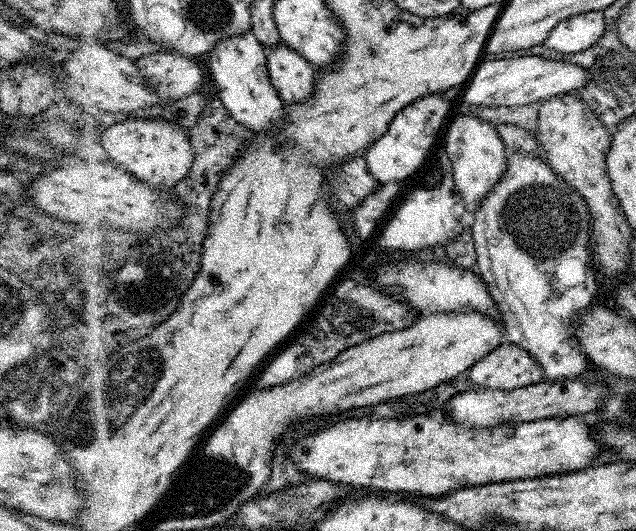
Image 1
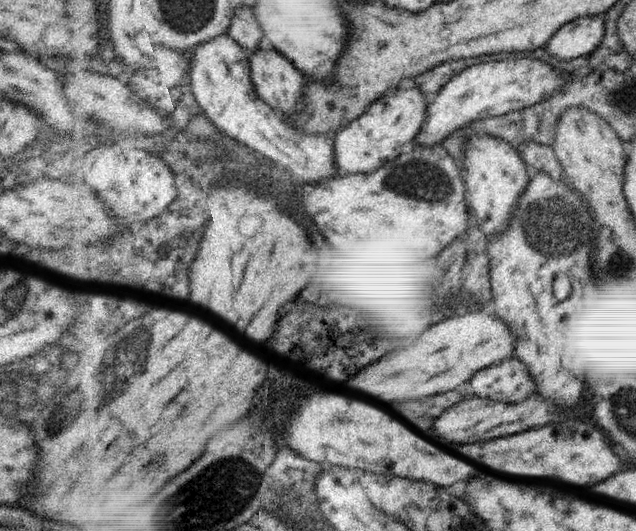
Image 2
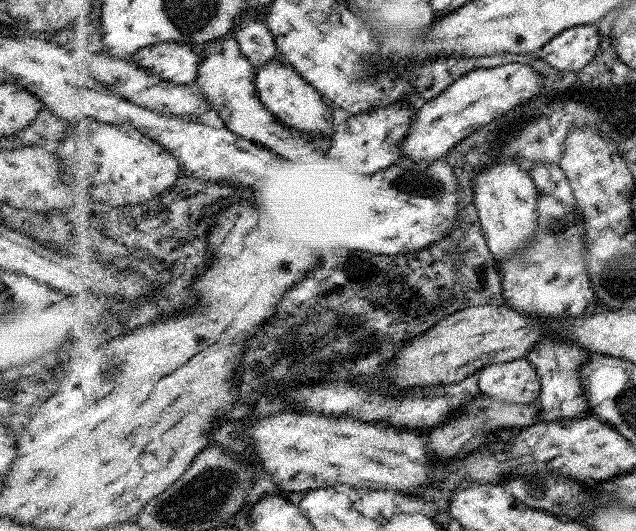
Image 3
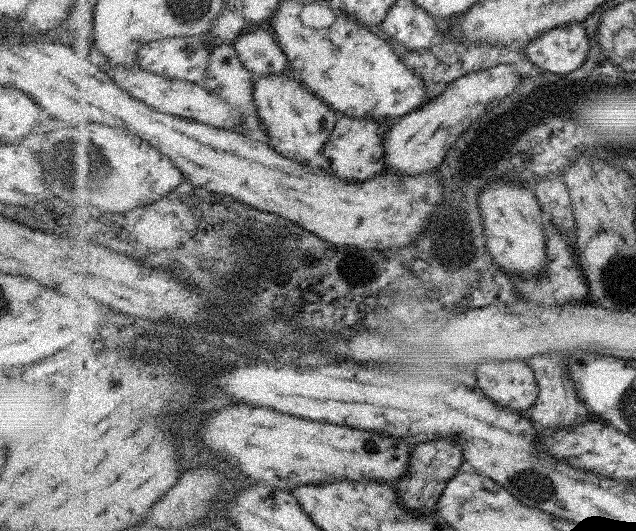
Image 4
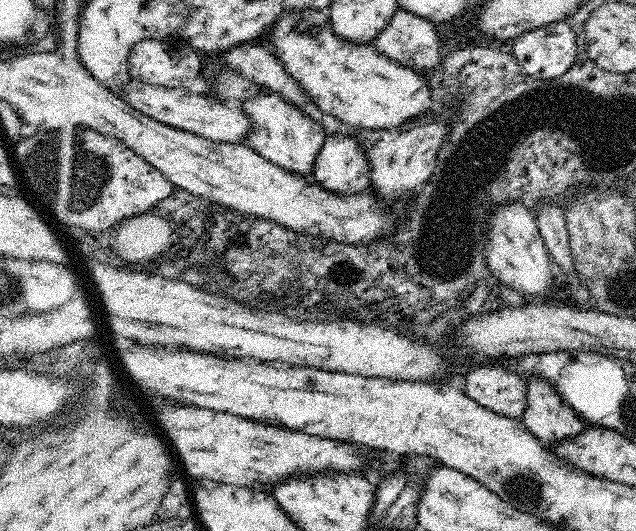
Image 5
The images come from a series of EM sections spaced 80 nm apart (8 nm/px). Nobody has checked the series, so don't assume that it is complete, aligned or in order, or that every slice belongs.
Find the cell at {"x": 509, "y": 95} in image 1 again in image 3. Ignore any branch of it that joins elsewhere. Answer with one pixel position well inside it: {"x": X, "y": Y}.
{"x": 472, "y": 101}

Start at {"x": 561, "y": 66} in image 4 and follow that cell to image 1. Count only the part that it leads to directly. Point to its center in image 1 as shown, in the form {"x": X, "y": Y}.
{"x": 580, "y": 33}

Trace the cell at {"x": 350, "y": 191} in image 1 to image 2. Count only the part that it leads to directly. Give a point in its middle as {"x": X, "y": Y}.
{"x": 222, "y": 76}

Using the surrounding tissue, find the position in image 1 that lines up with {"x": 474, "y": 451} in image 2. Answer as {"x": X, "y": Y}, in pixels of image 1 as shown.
{"x": 472, "y": 442}

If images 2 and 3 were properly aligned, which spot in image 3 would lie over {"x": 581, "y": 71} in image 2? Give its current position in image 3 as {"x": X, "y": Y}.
{"x": 585, "y": 78}

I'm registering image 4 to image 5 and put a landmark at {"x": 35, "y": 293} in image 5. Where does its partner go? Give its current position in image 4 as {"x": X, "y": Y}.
{"x": 10, "y": 307}

